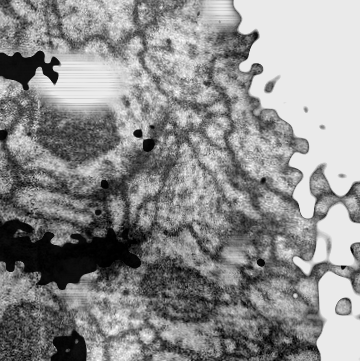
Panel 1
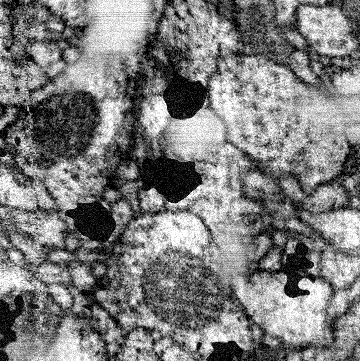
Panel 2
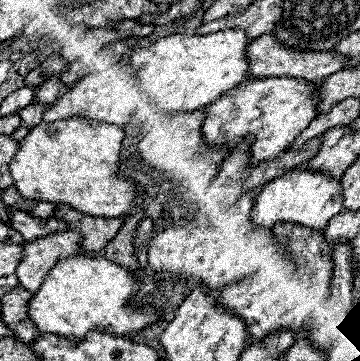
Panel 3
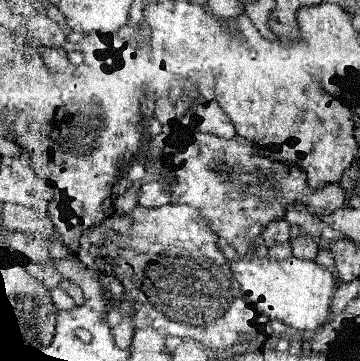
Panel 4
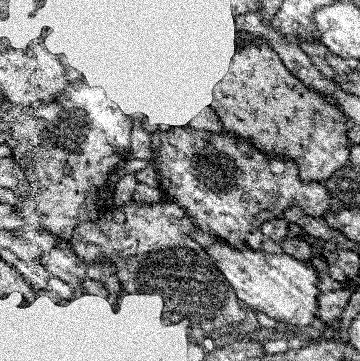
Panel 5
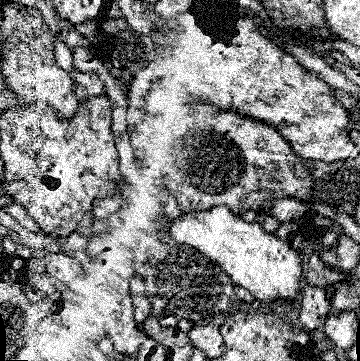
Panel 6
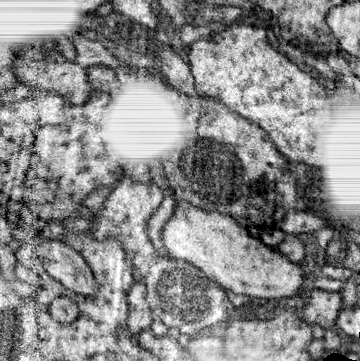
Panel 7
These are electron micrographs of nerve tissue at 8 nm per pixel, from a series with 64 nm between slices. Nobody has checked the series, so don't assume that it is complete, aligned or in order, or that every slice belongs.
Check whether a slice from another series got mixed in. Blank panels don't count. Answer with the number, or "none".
3

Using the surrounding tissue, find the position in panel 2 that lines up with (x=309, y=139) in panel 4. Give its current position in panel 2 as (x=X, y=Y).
(x=300, y=138)

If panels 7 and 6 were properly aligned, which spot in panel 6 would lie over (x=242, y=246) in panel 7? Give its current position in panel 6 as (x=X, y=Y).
(x=239, y=233)

